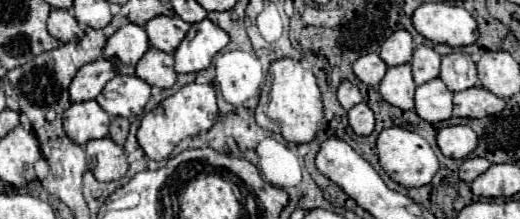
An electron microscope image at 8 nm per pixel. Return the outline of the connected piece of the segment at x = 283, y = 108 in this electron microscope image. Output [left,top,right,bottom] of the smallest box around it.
[255,57,325,143]

